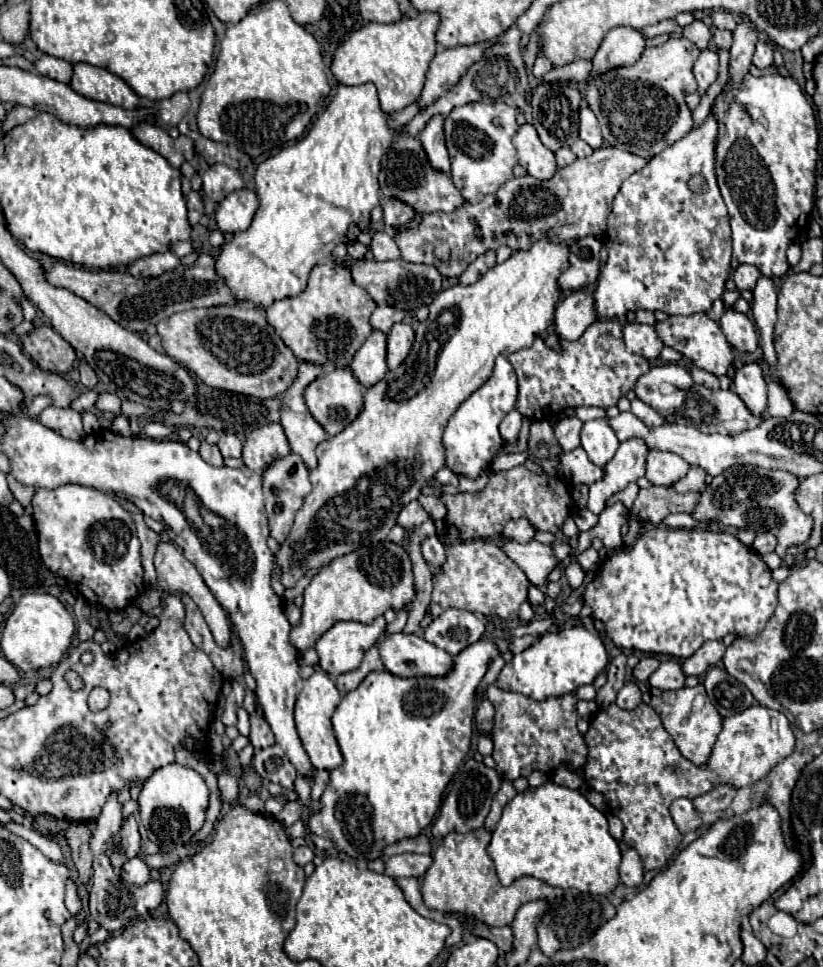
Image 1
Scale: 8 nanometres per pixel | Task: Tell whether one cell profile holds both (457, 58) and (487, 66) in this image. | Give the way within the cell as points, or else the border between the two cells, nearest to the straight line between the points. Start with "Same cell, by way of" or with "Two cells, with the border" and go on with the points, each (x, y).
Two cells, with the border (429, 105), (436, 103), (441, 96), (444, 96), (455, 86), (465, 76), (467, 70), (475, 62), (478, 62), (491, 46), (494, 46), (494, 42)

